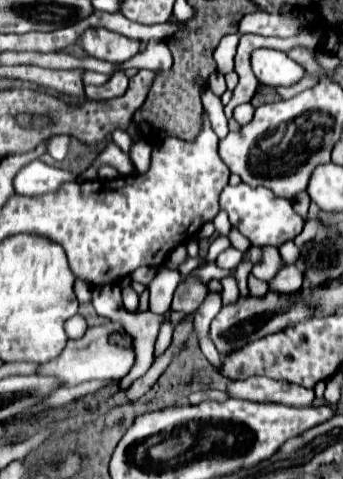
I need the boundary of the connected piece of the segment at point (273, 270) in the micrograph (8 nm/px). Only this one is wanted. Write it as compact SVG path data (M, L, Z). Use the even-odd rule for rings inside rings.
M264 245L260 249L262 249L262 259L260 259L258 265L254 265L254 275L260 281L272 281L278 275L278 271L284 269L284 261L280 257L278 247Z

